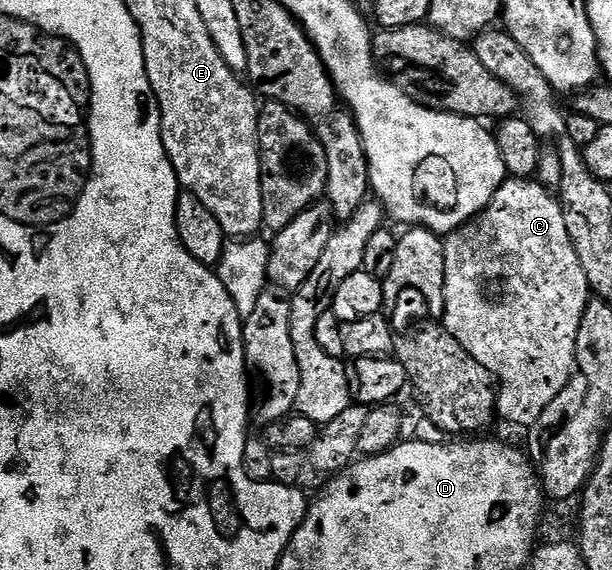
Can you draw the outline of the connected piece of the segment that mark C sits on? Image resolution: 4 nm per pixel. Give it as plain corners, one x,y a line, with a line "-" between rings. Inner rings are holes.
508,178
508,179
506,179
506,180
505,180
505,181
504,181
504,182
503,182
503,184
502,184
502,185
501,185
501,186
500,186
500,190
496,190
496,194
495,194
495,195
494,195
494,197
493,197
493,198
492,198
492,202
488,202
488,206
487,206
487,207
486,207
486,209
485,209
485,210
483,210
483,212
480,212
480,213
478,213
478,215
477,215
477,216
475,216
475,217
474,217
474,219
473,219
473,220
471,220
471,221
470,221
470,223
468,223
468,224
464,224
464,225
462,225
462,227
461,227
461,228
459,228
459,229
458,229
458,231
457,231
457,232
452,232
452,233
449,233
449,235
447,235
447,236
446,236
446,237
445,237
445,240
444,240
444,243
445,243
445,246
446,246
446,249
445,249
445,250
444,250
444,306
445,306
445,307
446,307
446,310
445,310
445,312
443,312
443,313
442,313
442,315
441,315
441,317
440,317
440,320
441,320
441,323
442,323
442,324
443,324
443,325
444,325
444,327
445,327
445,329
446,329
446,331
447,331
447,333
448,333
448,334
449,334
449,335
450,335
450,336
451,336
451,337
452,337
452,338
456,338
456,342
460,342
460,346
464,346
464,350
468,350
468,354
472,354
472,358
476,358
476,362
480,362
480,366
484,366
484,370
488,370
488,371
489,371
489,372
491,372
491,373
492,373
492,374
493,374
493,375
494,375
494,378
495,378
495,381
496,381
496,384
497,384
497,387
498,387
498,388
499,388
499,389
500,389
500,391
499,391
499,392
498,392
498,402
497,402
497,405
496,405
496,412
497,412
497,415
498,415
498,416
499,416
499,417
501,417
501,419
502,419
502,416
503,416
503,418
504,418
504,419
506,419
506,420
507,420
507,422
508,422
508,423
510,423
510,424
523,424
523,426
529,426
529,425
532,425
532,424
534,424
534,423
535,423
535,422
536,422
536,418
540,418
540,414
544,414
544,410
548,410
548,402
552,402
552,398
556,398
556,394
560,394
560,390
564,390
564,386
568,386
568,382
569,382
569,381
570,381
570,377
571,377
571,376
573,376
573,374
574,374
574,370
575,370
575,367
576,367
576,346
577,346
577,345
578,345
578,335
579,335
579,334
580,334
580,324
581,324
581,322
582,322
582,319
583,319
583,318
584,318
584,312
585,312
585,310
586,310
586,307
587,307
587,306
588,306
588,302
589,302
589,301
590,301
590,299
591,299
591,298
592,298
592,293
591,293
591,290
590,290
590,283
589,283
589,282
588,282
588,278
587,278
587,277
586,277
586,275
585,275
585,274
584,274
584,266
580,266
580,258
576,258
576,246
572,246
572,238
568,238
568,226
564,226
564,210
563,210
563,209
562,209
562,206
561,206
561,203
560,203
560,201
559,201
559,199
558,199
558,197
557,197
557,195
555,195
555,193
554,193
554,192
553,192
553,191
551,191
551,189
549,189
549,188
546,188
546,187
544,187
544,186
543,186
543,184
539,184
539,183
538,183
538,181
537,181
537,179
534,179
534,178
531,178
531,179
529,179
529,180
516,180
516,179
513,179
513,178

